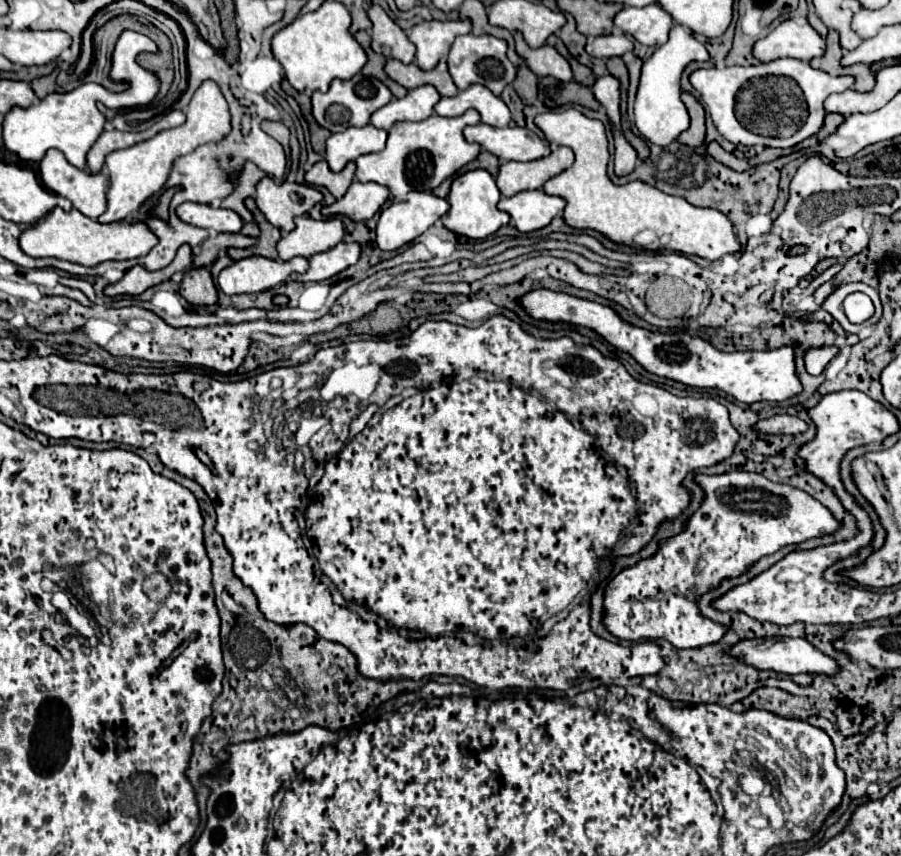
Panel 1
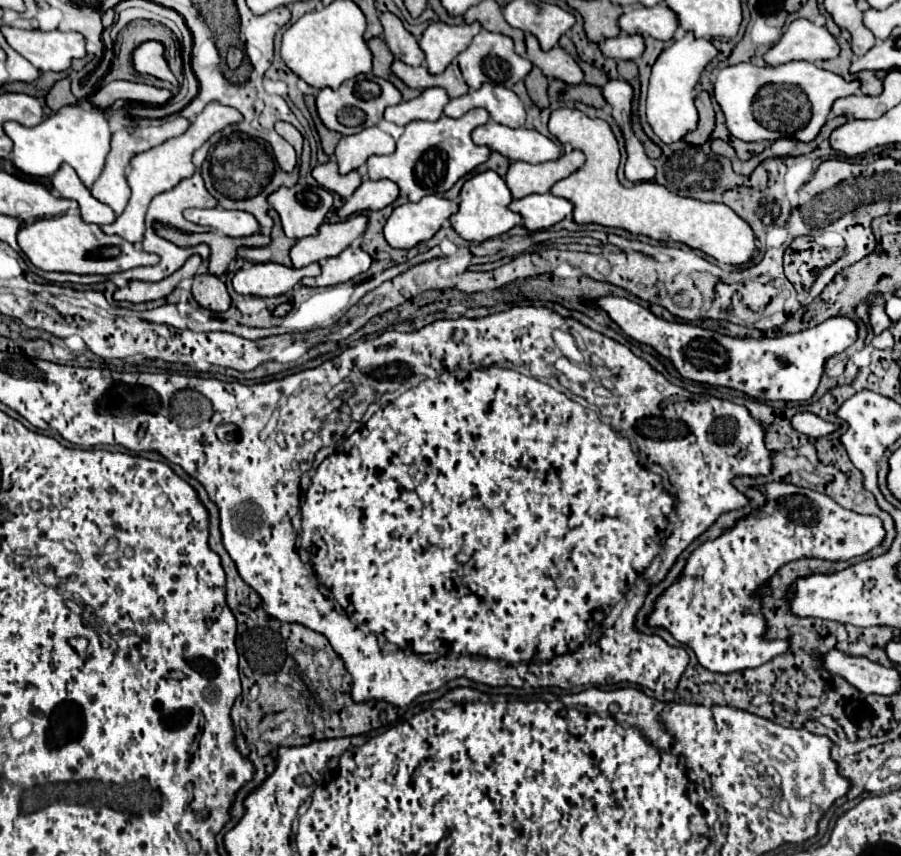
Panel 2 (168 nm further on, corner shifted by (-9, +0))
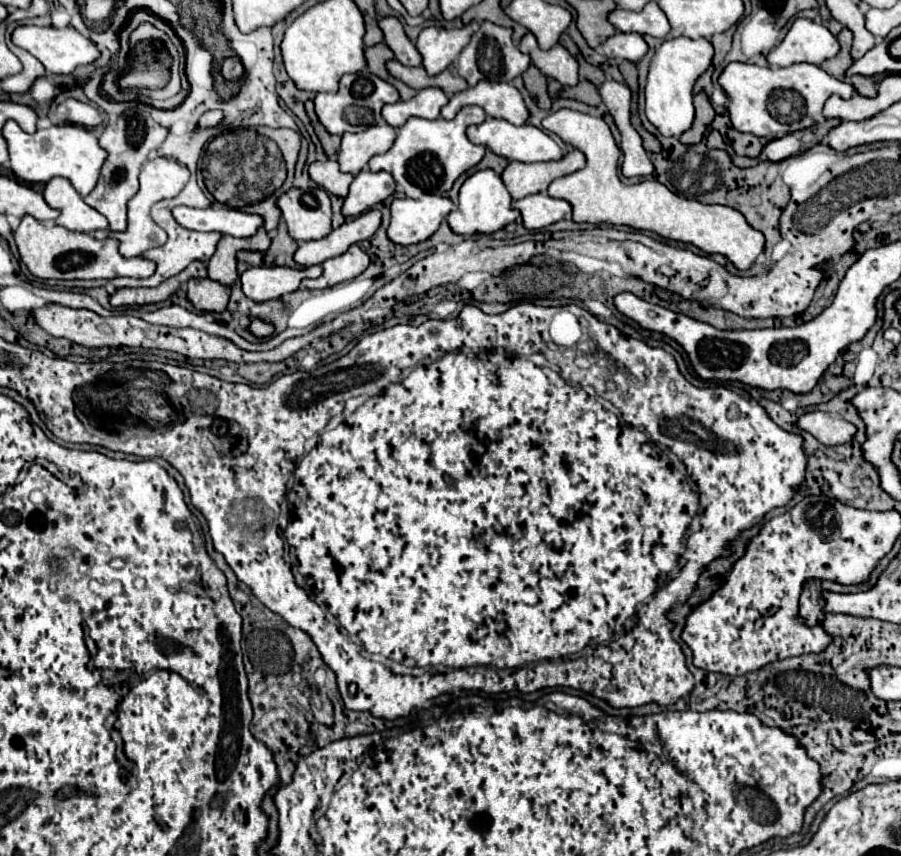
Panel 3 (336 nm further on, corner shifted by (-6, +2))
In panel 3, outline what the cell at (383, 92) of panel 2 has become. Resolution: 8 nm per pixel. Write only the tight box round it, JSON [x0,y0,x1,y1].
[313,71,399,133]

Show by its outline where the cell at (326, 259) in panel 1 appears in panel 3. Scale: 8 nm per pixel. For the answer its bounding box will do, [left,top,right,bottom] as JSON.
[301,243,369,289]

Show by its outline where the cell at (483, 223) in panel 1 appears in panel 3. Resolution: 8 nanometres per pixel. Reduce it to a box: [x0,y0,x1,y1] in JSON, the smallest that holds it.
[447,169,521,235]

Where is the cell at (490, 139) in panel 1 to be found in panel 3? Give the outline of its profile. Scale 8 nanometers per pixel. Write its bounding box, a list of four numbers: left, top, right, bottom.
[467,117,563,161]

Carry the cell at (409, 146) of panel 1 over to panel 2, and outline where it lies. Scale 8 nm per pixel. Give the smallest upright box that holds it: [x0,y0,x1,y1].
[368,109,490,201]

